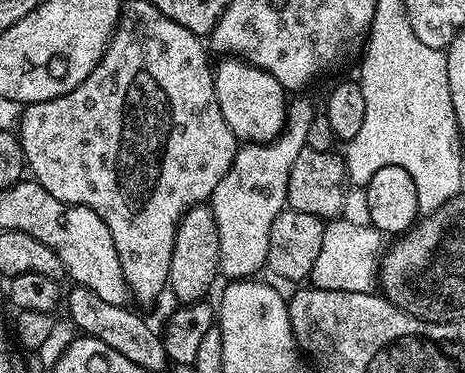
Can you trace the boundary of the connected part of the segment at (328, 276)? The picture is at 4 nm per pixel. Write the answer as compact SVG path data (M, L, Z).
M338 216L325 222L323 245L311 275L312 285L318 290L372 291L379 274L379 259L383 254L383 235L368 221L352 222L345 217Z

